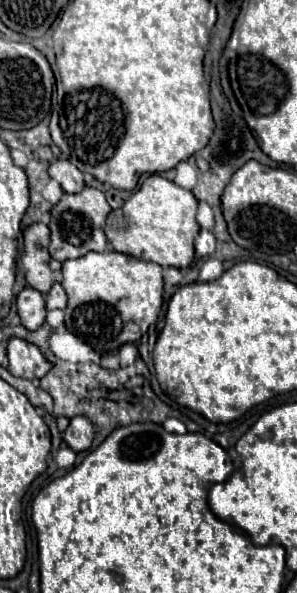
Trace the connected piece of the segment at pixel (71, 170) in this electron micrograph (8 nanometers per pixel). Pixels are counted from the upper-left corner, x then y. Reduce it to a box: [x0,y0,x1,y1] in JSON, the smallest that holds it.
[48,158,84,194]

